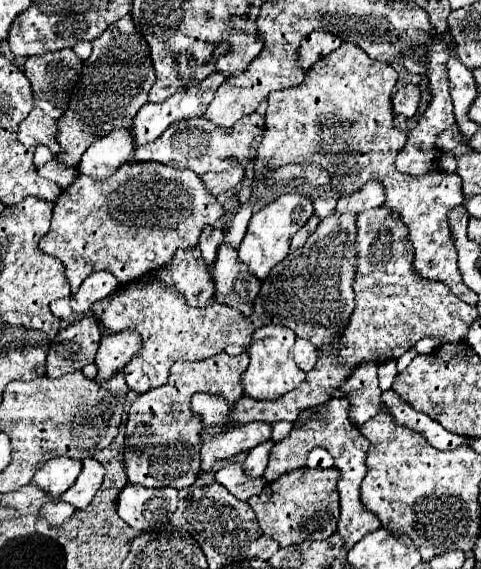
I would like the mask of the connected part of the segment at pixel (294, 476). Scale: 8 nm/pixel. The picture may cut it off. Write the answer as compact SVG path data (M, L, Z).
M299 468L265 484L261 494L249 498L249 506L253 508L263 534L277 540L281 548L305 540L329 538L337 530L339 520L339 494L335 486L337 476L339 472L335 468Z

